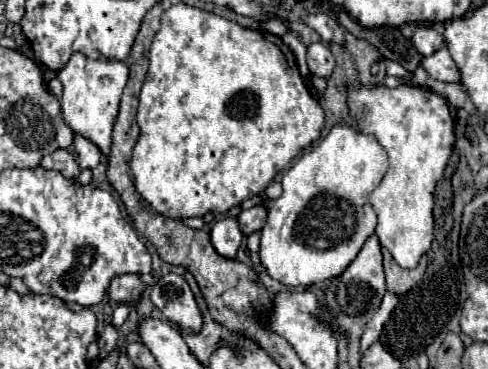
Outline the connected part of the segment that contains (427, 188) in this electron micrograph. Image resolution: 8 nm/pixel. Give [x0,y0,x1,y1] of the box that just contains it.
[348,85,456,269]

